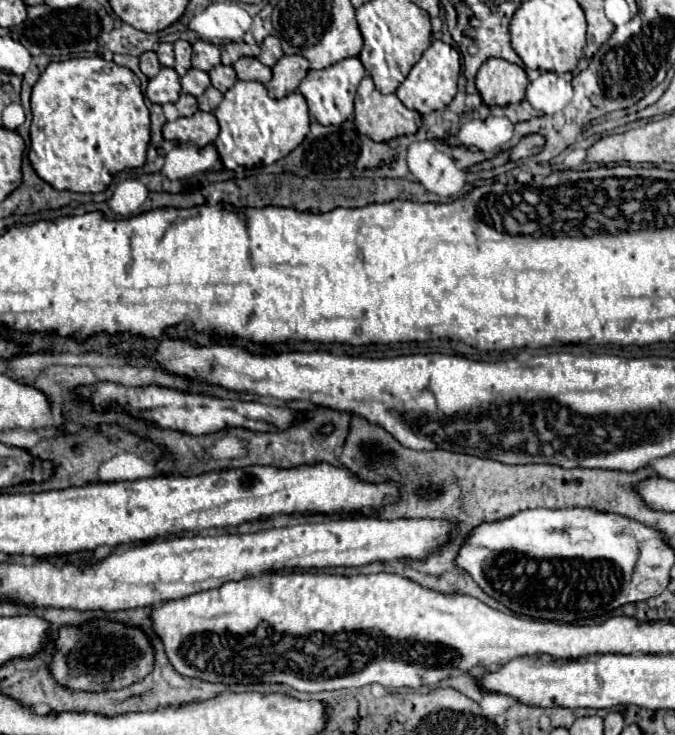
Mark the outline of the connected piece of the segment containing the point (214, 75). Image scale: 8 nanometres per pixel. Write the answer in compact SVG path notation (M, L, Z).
M216 65L210 73L210 79L212 79L212 85L218 89L218 91L228 91L236 81L238 81L238 77L236 77L236 71L232 69L232 67L226 67L226 65Z

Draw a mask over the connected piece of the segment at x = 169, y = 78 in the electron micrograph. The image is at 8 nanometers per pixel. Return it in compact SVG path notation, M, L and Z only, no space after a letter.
M162 67L160 73L150 79L148 89L146 89L146 97L152 103L158 103L158 105L176 103L176 99L180 97L180 77L178 77L178 73L170 67Z

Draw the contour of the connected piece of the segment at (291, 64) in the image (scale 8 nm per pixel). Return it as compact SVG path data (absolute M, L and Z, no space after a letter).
M284 55L274 67L274 77L272 81L266 85L270 97L274 99L282 99L290 93L294 93L300 85L300 81L306 77L308 73L308 61L302 55Z

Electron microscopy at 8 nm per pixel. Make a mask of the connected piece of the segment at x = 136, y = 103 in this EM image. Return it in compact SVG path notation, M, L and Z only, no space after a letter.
M96 55L96 57L79 57L50 63L32 89L32 115L34 115L34 119L30 125L30 153L28 153L28 157L32 161L32 167L40 175L40 179L44 179L46 183L50 183L56 189L78 191L78 193L100 193L110 185L110 181L116 173L120 173L124 169L136 169L146 163L146 147L150 141L150 115L148 115L148 107L144 103L144 95L140 91L140 79L130 69L120 67L114 61L106 61Z

